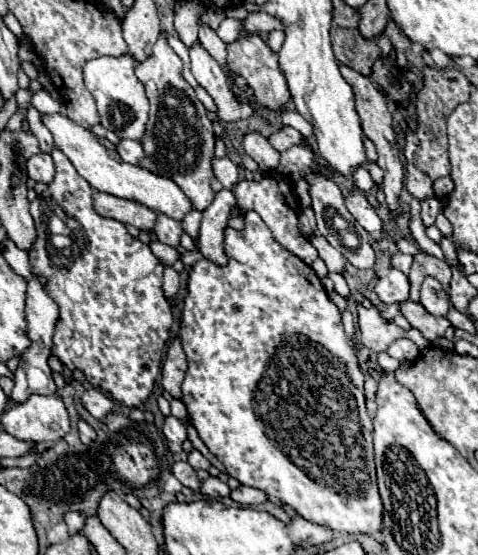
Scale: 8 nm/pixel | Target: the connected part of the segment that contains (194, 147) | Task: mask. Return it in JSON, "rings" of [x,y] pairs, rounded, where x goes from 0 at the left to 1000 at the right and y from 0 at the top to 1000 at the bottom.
{"rings":[[[345,59],[333,63],[316,99],[291,110],[291,117],[282,121],[282,132],[299,146],[316,186],[308,243],[299,247],[308,286],[299,286],[299,294],[291,297],[324,308],[328,315],[349,315],[354,323],[366,323],[366,330],[383,341],[383,348],[408,366],[408,377],[429,380],[450,355],[441,341],[441,323],[446,323],[441,286],[450,265],[446,225],[433,211],[425,186],[412,178],[408,160],[383,142],[379,124],[383,110],[358,88]]]}

